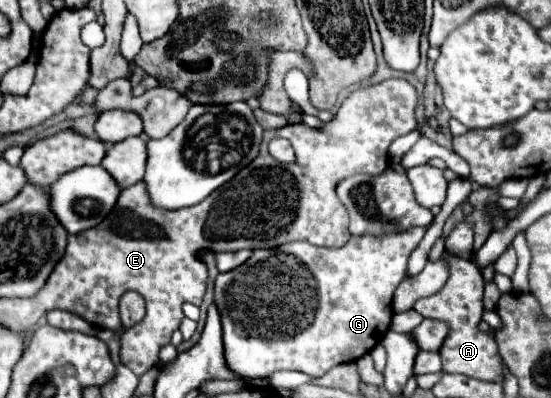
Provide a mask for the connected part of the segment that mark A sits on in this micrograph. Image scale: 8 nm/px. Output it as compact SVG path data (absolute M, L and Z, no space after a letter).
M448 252L442 254L446 266L448 266L448 282L444 288L434 294L418 300L414 304L414 310L418 310L426 318L438 318L450 324L450 334L446 336L440 356L442 356L442 370L444 372L460 372L478 380L492 380L502 382L502 360L498 354L498 346L494 342L492 334L484 334L478 330L478 322L482 320L484 312L484 278L478 266L474 266L470 260L462 260L458 256L450 256Z

